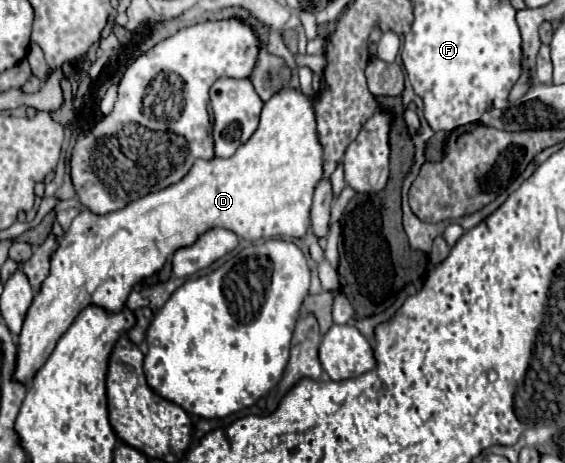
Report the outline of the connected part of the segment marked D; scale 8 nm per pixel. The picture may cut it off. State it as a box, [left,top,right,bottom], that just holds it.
[16,88,324,384]

